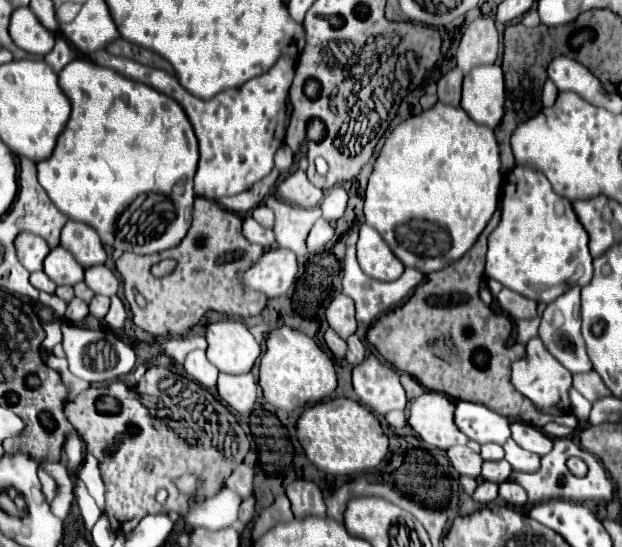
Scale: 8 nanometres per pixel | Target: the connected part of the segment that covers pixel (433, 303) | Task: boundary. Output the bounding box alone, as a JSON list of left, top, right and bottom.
[366,198,578,428]

